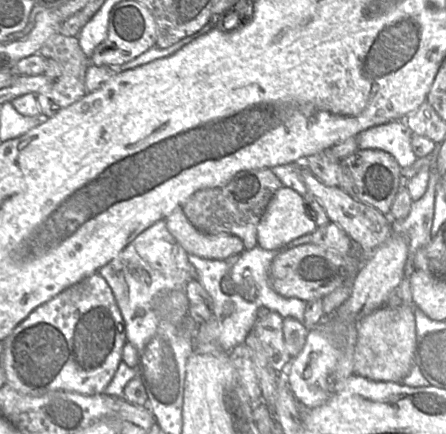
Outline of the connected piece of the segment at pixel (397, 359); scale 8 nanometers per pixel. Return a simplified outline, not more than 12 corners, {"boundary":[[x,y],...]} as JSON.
{"boundary":[[414,306],[356,324],[353,374],[402,383],[414,364]]}

